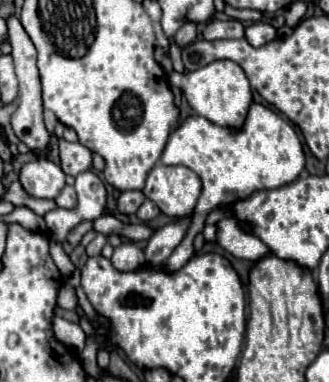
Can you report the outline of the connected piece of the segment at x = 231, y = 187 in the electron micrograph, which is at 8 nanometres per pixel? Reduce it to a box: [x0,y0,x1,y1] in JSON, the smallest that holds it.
[161,103,305,271]

